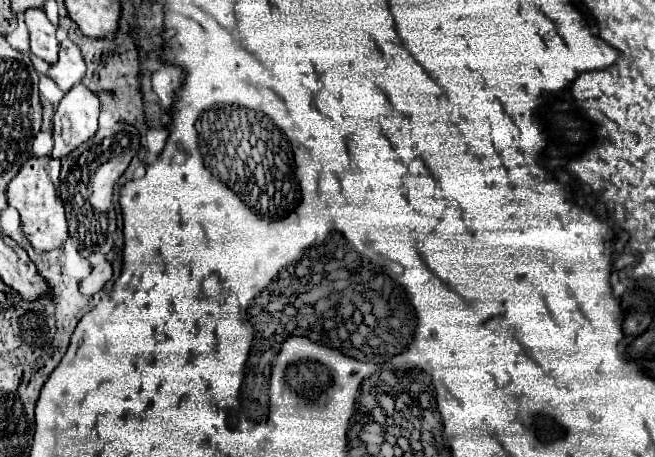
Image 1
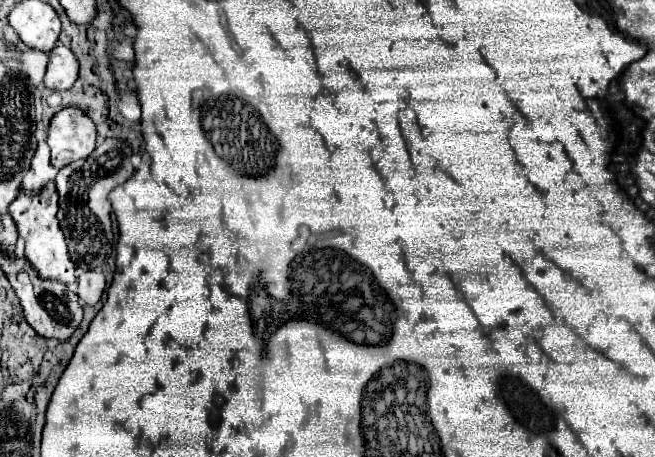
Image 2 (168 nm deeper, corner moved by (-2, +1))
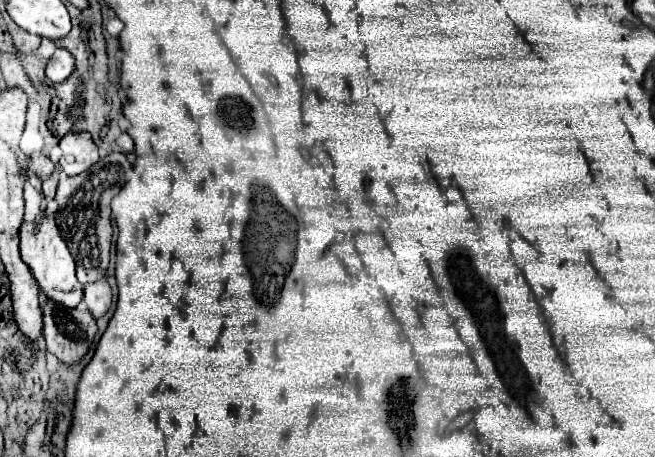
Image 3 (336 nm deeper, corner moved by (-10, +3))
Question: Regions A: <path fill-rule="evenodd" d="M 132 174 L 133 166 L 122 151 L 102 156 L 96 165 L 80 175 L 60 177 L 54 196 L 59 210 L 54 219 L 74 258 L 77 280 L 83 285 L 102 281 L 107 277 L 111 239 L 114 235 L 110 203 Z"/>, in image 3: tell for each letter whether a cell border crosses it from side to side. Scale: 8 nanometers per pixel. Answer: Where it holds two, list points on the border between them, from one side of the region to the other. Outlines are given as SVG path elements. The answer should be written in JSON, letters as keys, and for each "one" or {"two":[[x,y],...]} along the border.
{"A":"one"}

